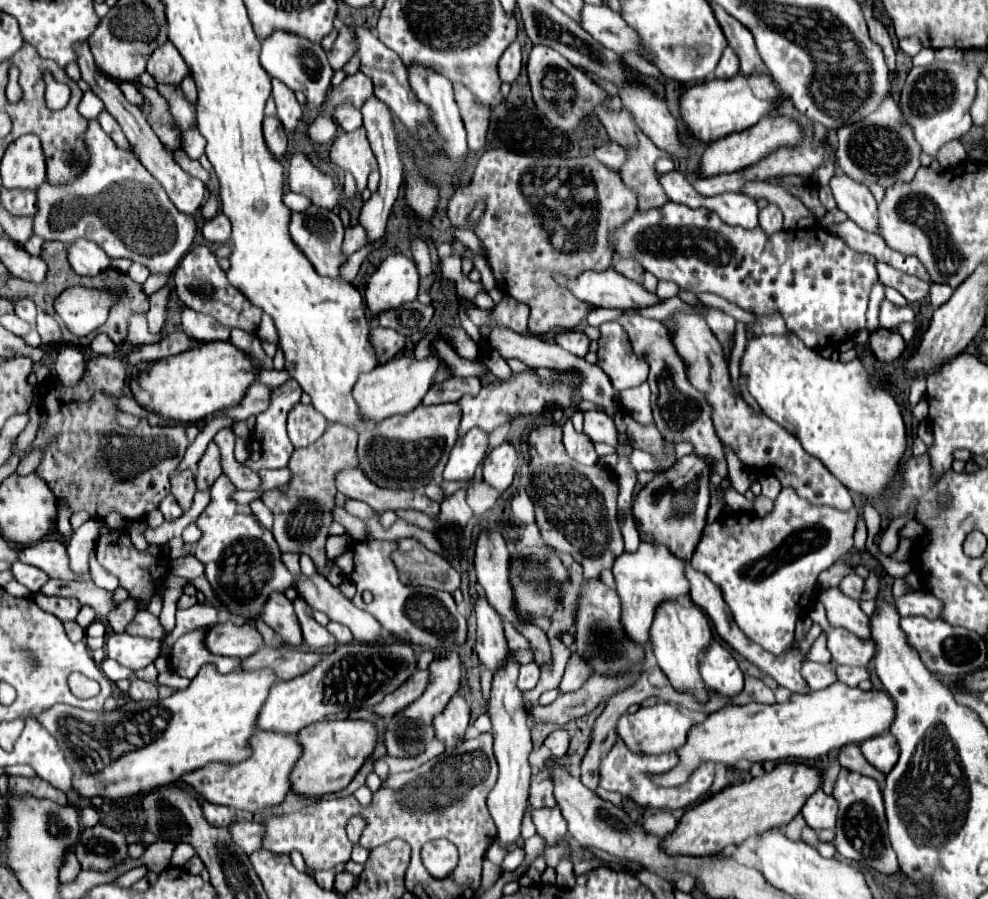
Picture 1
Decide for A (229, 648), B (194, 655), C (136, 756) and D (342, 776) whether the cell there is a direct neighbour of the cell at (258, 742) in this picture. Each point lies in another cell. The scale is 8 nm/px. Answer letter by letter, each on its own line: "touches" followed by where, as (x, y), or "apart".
A: apart
B: apart
C: touches (224, 763)
D: touches (295, 760)

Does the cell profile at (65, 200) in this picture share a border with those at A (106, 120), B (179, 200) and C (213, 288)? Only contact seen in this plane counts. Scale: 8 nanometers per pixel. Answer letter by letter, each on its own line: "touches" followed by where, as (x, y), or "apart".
A: touches (112, 139)
B: touches (160, 186)
C: touches (180, 261)

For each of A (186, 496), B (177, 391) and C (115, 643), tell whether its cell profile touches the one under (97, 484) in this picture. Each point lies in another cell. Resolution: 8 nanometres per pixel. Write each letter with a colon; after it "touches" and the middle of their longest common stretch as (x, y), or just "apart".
A: touches (173, 494)
B: touches (178, 423)
C: apart

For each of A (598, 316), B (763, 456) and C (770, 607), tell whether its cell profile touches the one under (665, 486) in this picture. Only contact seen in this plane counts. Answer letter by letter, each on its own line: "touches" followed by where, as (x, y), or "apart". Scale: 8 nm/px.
A: apart
B: apart
C: touches (698, 543)

